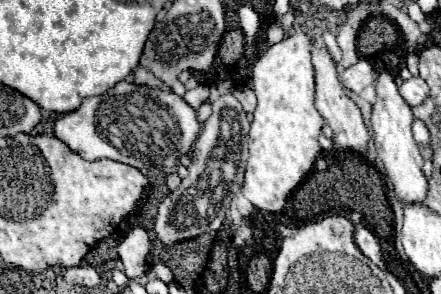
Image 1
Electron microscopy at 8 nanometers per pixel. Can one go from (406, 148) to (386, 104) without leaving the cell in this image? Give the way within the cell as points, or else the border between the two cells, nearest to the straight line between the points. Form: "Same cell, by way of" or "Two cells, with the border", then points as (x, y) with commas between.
Same cell, by way of (394, 125)

